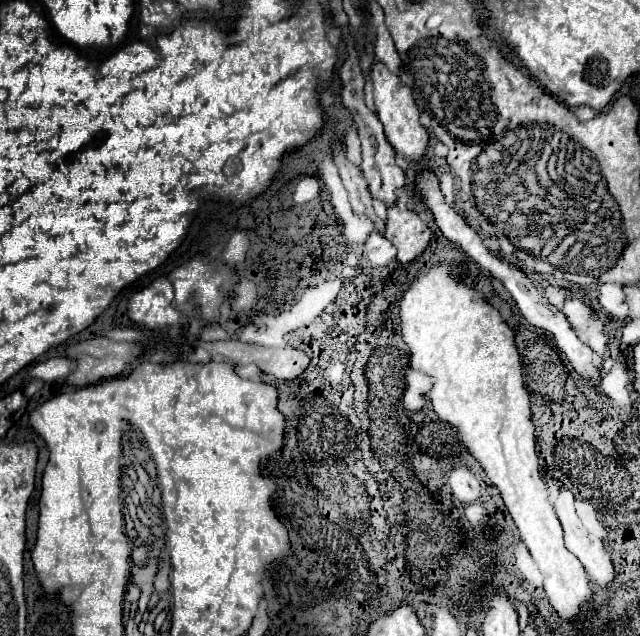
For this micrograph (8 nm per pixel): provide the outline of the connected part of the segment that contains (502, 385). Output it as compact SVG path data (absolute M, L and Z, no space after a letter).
M448 264L432 266L428 272L418 274L410 282L398 302L398 316L402 340L410 348L410 366L414 370L426 372L432 378L430 398L438 418L458 430L460 442L468 448L468 454L478 460L486 476L500 490L504 504L520 530L522 542L528 546L532 558L542 572L548 602L554 606L560 618L580 618L580 606L588 606L592 602L590 580L584 572L582 562L564 546L564 532L560 520L548 498L548 488L540 476L530 394L524 386L514 328L506 324L506 320L488 300L476 300L476 290L468 288L458 276L454 276Z

